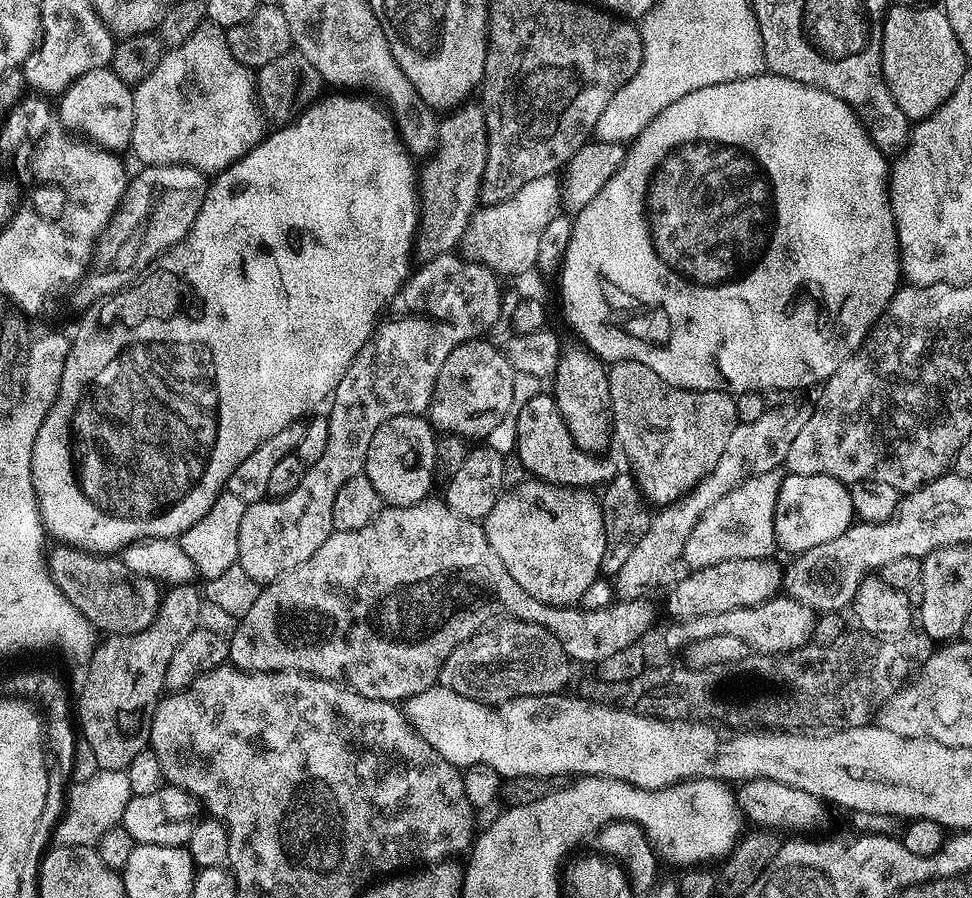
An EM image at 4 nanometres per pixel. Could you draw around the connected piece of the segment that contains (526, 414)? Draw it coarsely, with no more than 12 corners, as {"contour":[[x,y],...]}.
{"contour":[[555,398],[519,411],[514,456],[537,480],[592,490],[618,471],[577,447]]}

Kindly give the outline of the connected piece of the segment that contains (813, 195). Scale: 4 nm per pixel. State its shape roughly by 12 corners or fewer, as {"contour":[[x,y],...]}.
{"contour":[[761,74],[645,124],[564,316],[695,392],[823,385],[902,284],[889,161]]}

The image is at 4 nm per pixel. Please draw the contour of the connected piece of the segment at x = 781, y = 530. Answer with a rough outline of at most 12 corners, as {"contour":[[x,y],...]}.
{"contour":[[785,475],[776,543],[799,554],[854,523],[849,485]]}

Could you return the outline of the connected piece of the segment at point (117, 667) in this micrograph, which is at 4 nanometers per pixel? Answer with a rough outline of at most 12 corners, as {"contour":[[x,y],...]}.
{"contour":[[201,589],[163,593],[146,630],[97,643],[74,700],[101,769],[149,747],[166,666]]}

